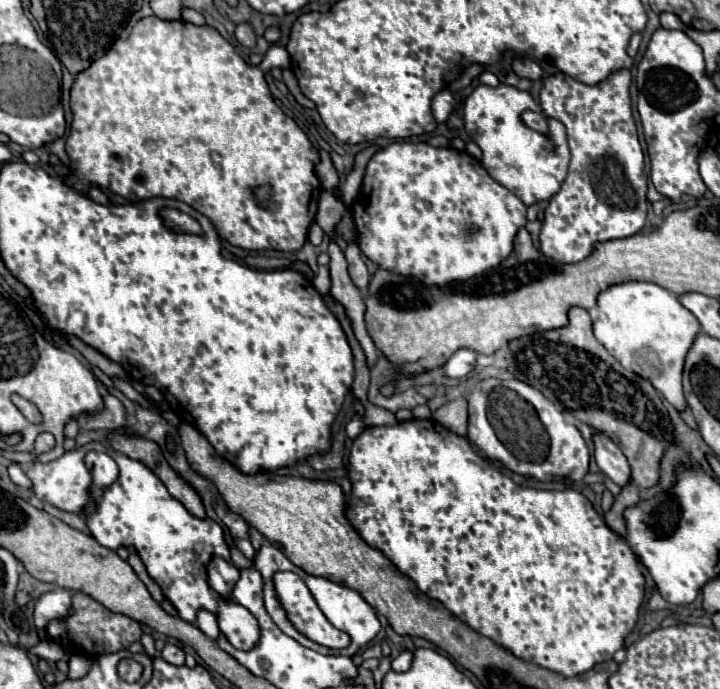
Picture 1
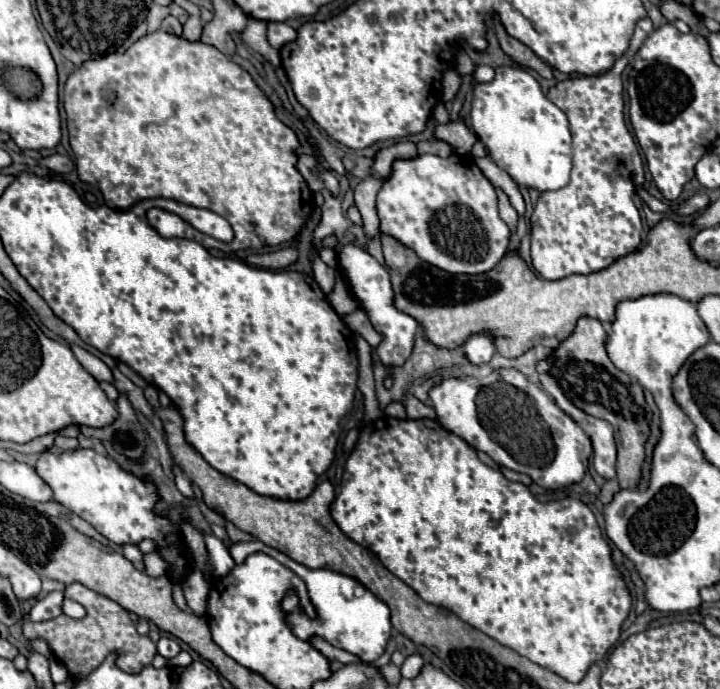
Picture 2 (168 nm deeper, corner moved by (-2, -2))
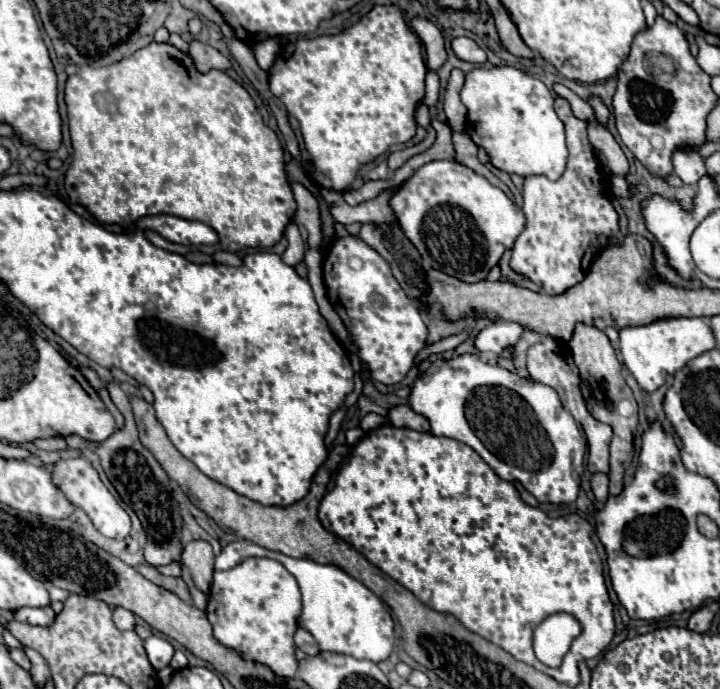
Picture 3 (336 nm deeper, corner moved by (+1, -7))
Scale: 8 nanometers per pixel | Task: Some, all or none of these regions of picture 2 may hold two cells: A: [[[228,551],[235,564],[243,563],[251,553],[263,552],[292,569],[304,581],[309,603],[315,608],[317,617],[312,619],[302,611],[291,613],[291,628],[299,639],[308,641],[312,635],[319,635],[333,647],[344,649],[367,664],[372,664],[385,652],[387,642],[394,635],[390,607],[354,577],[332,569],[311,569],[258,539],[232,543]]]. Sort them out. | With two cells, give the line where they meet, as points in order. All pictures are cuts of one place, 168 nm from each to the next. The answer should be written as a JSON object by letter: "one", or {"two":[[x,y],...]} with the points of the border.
{"A":"one"}

